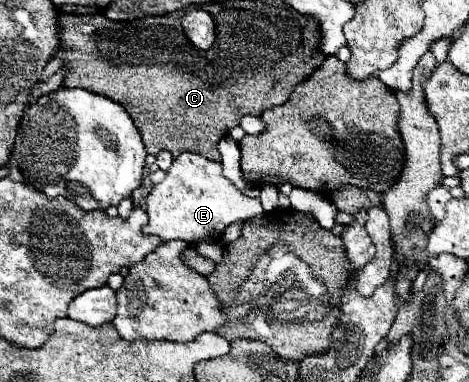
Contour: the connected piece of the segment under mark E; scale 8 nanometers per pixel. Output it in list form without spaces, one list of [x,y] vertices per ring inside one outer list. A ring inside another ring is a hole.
[[[184,152],[174,158],[170,170],[166,172],[166,178],[158,182],[148,194],[146,212],[146,234],[156,234],[164,242],[184,240],[188,244],[196,244],[202,240],[220,242],[226,226],[230,226],[232,222],[246,222],[256,216],[264,216],[260,198],[242,194],[228,178],[224,178],[220,162],[212,162],[194,152]]]

